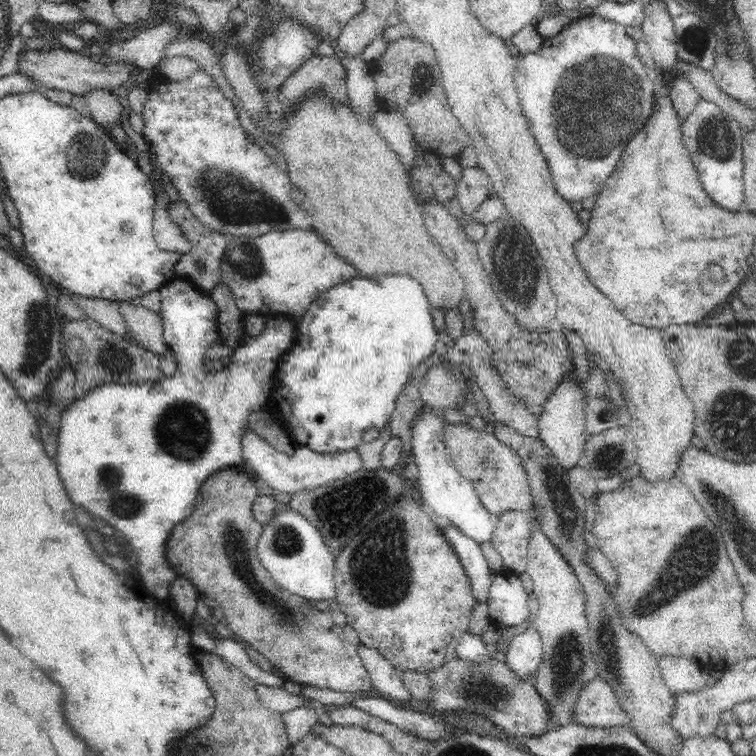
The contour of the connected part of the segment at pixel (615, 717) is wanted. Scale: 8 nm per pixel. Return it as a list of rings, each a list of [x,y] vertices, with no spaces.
[[[600,677],[594,678],[594,682],[586,684],[580,692],[578,706],[574,708],[576,722],[600,728],[612,728],[612,726],[632,727],[632,721],[622,707],[616,693],[608,681]]]

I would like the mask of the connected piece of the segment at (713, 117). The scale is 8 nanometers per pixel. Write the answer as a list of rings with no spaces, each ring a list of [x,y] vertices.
[[[700,100],[692,114],[681,123],[681,137],[697,170],[710,200],[730,212],[739,212],[744,208],[743,191],[743,146],[744,132],[740,125],[724,114],[716,104]]]

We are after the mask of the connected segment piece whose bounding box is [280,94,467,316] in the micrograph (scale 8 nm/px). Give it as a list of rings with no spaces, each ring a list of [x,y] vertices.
[[[313,94],[300,103],[294,114],[282,120],[280,132],[287,161],[286,173],[293,186],[300,187],[303,192],[305,197],[301,206],[314,216],[320,240],[324,240],[340,258],[358,270],[360,278],[410,277],[422,287],[431,310],[442,311],[445,316],[452,310],[460,309],[460,304],[467,298],[465,283],[444,255],[441,246],[427,231],[419,206],[413,198],[405,166],[371,121],[360,123],[350,112],[349,104],[333,106],[324,94]]]

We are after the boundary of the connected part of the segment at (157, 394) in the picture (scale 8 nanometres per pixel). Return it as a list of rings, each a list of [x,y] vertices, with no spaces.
[[[175,280],[169,283],[168,286],[160,289],[160,295],[162,298],[161,316],[164,322],[164,338],[167,349],[173,352],[174,360],[176,361],[175,373],[172,377],[166,378],[166,380],[161,377],[152,383],[140,382],[137,385],[106,384],[102,388],[94,388],[84,400],[74,402],[66,412],[60,414],[60,416],[56,416],[57,448],[54,458],[65,493],[69,500],[72,500],[72,504],[84,508],[94,518],[108,522],[110,527],[120,530],[128,538],[128,542],[132,545],[132,550],[136,551],[140,560],[137,570],[143,580],[144,589],[142,592],[148,599],[153,597],[157,603],[165,602],[169,599],[170,586],[172,586],[172,582],[178,576],[175,572],[168,569],[168,563],[166,563],[165,559],[166,539],[172,527],[181,520],[184,520],[195,509],[194,499],[198,496],[202,483],[210,475],[226,467],[242,466],[242,462],[244,461],[242,438],[244,438],[244,434],[248,431],[250,415],[266,408],[269,394],[272,390],[273,376],[276,374],[276,367],[278,366],[278,362],[280,362],[280,358],[283,358],[285,354],[288,354],[292,350],[292,346],[295,344],[295,330],[297,326],[296,322],[292,322],[284,315],[271,313],[264,316],[265,326],[260,331],[260,334],[250,335],[248,332],[245,332],[244,336],[242,336],[242,342],[233,350],[225,369],[220,370],[220,372],[206,372],[204,354],[206,354],[208,346],[216,342],[216,327],[218,327],[219,319],[218,309],[216,309],[214,302],[212,302],[212,298],[200,293],[194,287],[194,284],[180,280]]]

